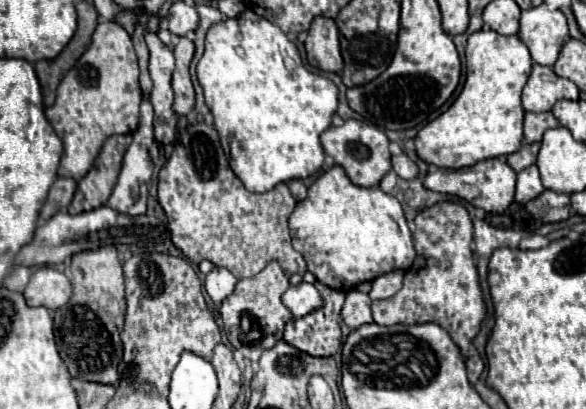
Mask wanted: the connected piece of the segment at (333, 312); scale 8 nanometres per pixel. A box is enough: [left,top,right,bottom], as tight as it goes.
[284,282,344,356]

